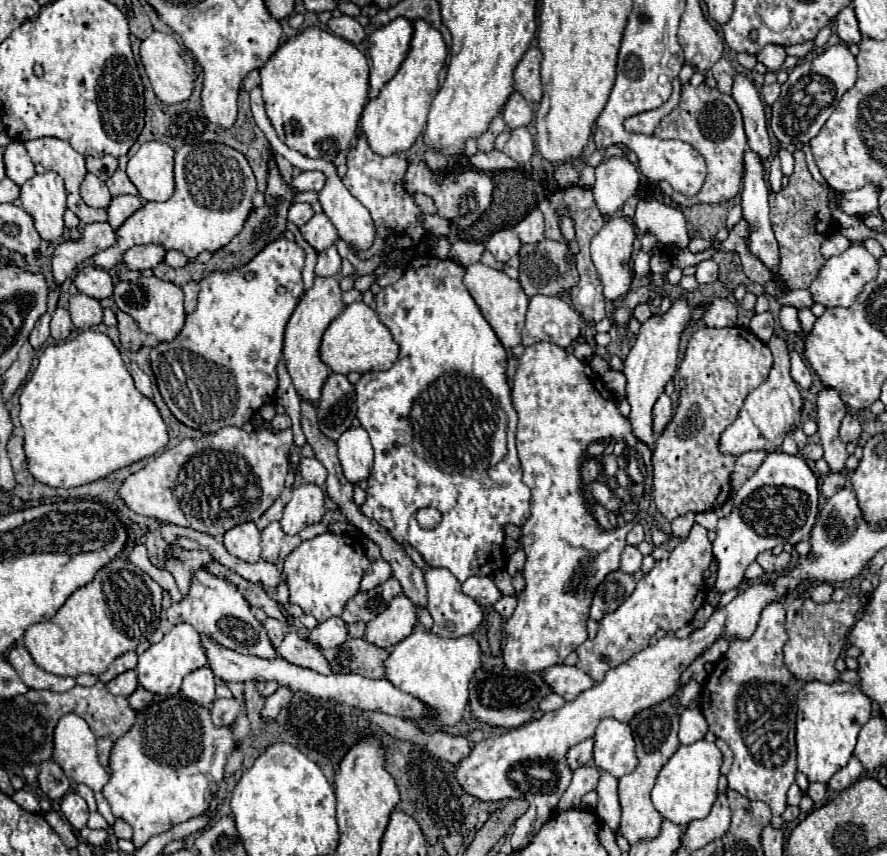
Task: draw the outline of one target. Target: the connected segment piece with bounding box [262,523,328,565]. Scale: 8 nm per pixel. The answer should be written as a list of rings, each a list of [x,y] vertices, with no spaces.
[[[270,523],[264,531],[262,531],[262,559],[268,563],[282,563],[302,541],[312,539],[320,533],[324,533],[328,527],[318,523],[318,525],[310,525],[306,529],[302,529],[296,535],[286,535],[280,527],[280,523]]]

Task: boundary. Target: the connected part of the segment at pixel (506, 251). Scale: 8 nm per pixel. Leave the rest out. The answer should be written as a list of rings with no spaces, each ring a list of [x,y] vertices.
[[[502,229],[498,233],[494,233],[488,241],[486,241],[486,249],[496,257],[496,261],[506,263],[510,257],[514,257],[520,249],[520,241],[518,237],[514,237],[514,233],[510,229]]]

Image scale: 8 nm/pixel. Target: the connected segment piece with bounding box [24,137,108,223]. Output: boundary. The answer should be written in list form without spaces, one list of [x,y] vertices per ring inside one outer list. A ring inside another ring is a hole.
[[[42,137],[26,141],[24,147],[34,163],[40,163],[46,171],[56,171],[64,179],[68,191],[68,209],[74,211],[82,223],[98,223],[108,219],[108,213],[104,209],[92,209],[82,201],[80,185],[86,175],[86,163],[84,157],[74,151],[68,141]]]

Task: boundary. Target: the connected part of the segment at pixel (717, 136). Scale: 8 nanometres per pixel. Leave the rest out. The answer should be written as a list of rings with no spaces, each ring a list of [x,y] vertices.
[[[686,83],[682,89],[680,105],[660,121],[654,135],[658,139],[680,139],[684,143],[690,143],[696,151],[700,151],[708,167],[706,183],[694,197],[686,197],[674,191],[668,183],[660,183],[662,193],[668,195],[672,203],[676,203],[678,207],[692,207],[698,203],[714,205],[714,203],[726,203],[740,193],[740,183],[744,177],[746,135],[742,127],[742,113],[730,95],[724,95],[718,89],[708,87],[706,83],[698,87]]]

